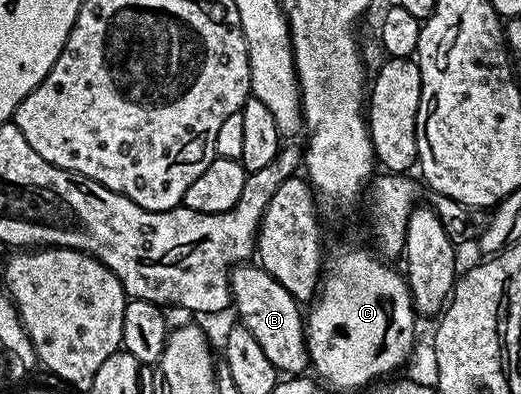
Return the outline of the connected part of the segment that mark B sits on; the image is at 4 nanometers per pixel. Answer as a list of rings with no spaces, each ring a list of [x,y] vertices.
[[[258,265],[236,266],[230,272],[229,282],[233,311],[239,314],[238,322],[249,329],[253,337],[257,337],[257,345],[261,345],[265,357],[269,357],[276,372],[287,377],[302,376],[306,372],[303,370],[308,370],[309,360],[305,315],[302,310],[299,312],[300,300],[294,299],[285,285],[281,285]]]

